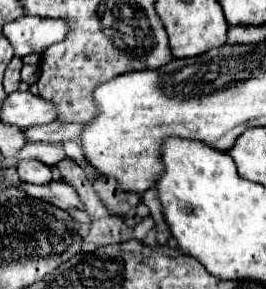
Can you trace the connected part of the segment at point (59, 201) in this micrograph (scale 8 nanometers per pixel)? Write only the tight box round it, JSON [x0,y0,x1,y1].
[18,181,82,209]

